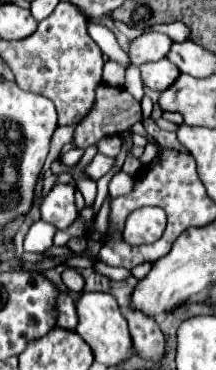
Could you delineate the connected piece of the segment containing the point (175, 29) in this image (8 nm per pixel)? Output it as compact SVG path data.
M171 23L171 25L155 25L153 31L165 33L173 43L177 41L187 41L187 25L183 23Z

